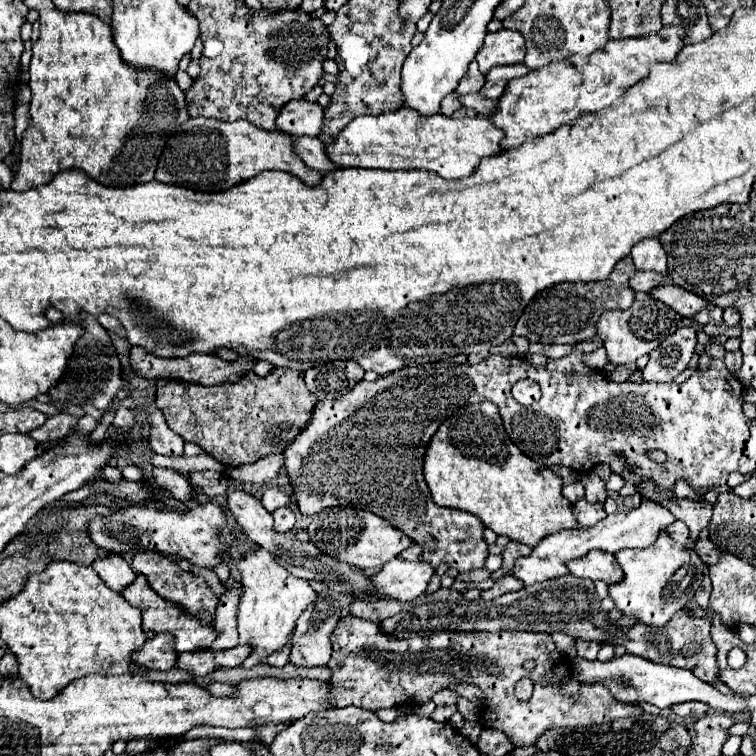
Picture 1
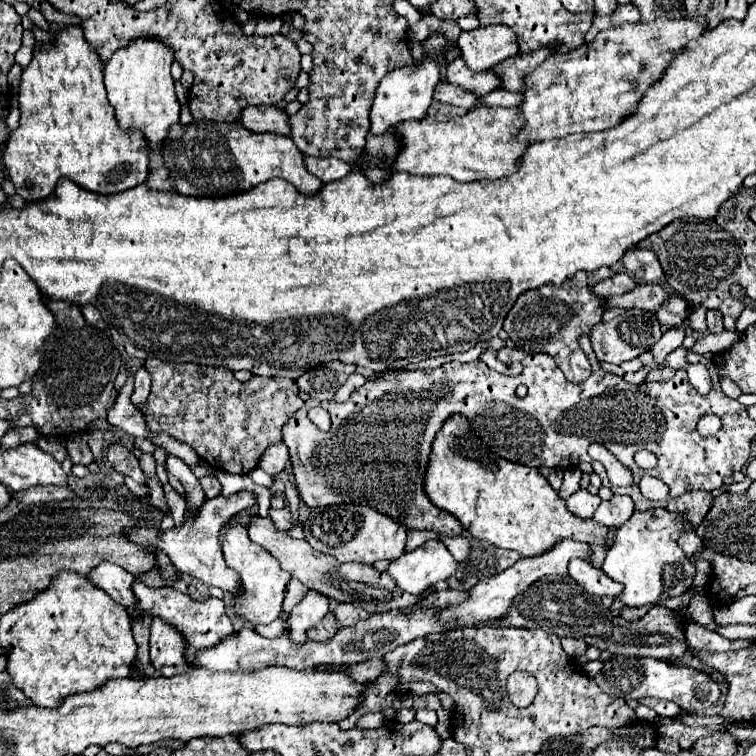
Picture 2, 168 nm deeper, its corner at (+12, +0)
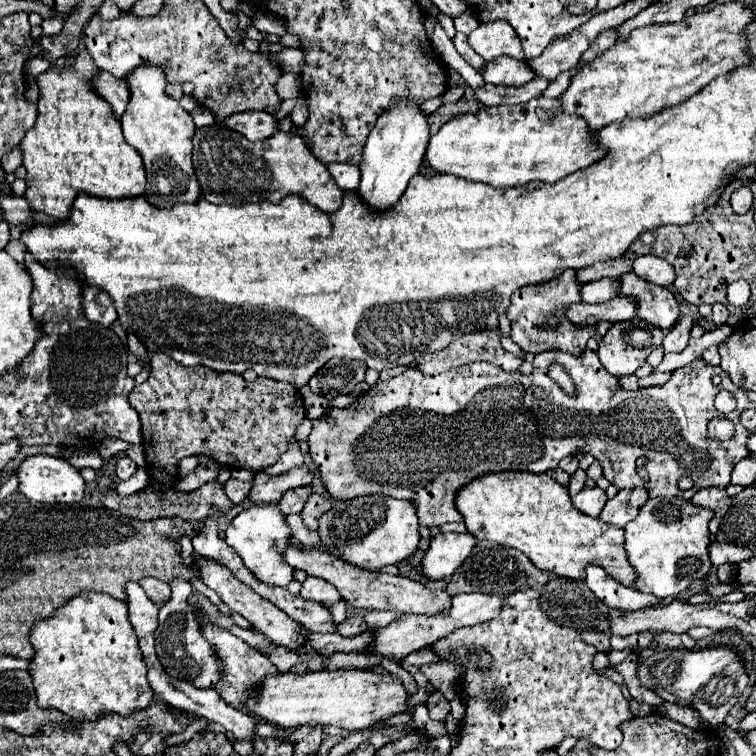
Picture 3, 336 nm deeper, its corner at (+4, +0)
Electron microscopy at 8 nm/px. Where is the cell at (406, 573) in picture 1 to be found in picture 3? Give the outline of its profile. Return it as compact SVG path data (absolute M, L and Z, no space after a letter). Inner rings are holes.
M438 532L432 542L430 548L426 550L420 566L422 572L430 578L430 580L448 580L448 576L452 576L452 572L456 572L456 568L462 564L462 560L466 560L466 556L472 552L476 544L476 538L466 532L466 534L456 534L456 532Z

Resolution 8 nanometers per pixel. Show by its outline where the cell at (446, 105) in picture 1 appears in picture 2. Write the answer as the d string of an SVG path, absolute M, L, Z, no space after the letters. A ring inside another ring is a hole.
M442 82L434 88L434 100L444 102L444 104L452 104L452 106L462 106L466 110L472 110L478 106L476 94L466 92L462 86L450 84L450 82Z

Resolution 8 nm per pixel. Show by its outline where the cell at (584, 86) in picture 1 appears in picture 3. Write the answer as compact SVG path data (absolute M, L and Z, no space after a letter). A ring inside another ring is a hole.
M724 2L706 12L696 12L692 16L684 16L676 24L658 24L648 28L636 28L630 32L628 40L618 40L612 48L596 56L590 64L584 64L570 78L570 86L558 96L562 110L570 116L580 116L586 120L590 132L598 132L600 128L620 122L626 118L648 118L656 112L676 106L704 88L720 74L728 74L730 70L744 66L750 62L746 52L744 24L750 24L754 14L750 8L744 8L740 2Z

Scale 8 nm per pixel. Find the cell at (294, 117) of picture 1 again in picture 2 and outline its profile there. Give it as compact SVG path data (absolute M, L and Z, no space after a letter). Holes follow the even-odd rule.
M246 106L240 116L240 124L256 134L262 132L276 132L284 136L290 134L288 116L284 110L276 106Z

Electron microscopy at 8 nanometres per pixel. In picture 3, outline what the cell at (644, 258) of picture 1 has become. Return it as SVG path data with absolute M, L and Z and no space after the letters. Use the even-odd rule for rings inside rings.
M640 256L634 262L634 274L658 286L670 286L674 282L674 268L658 256Z

